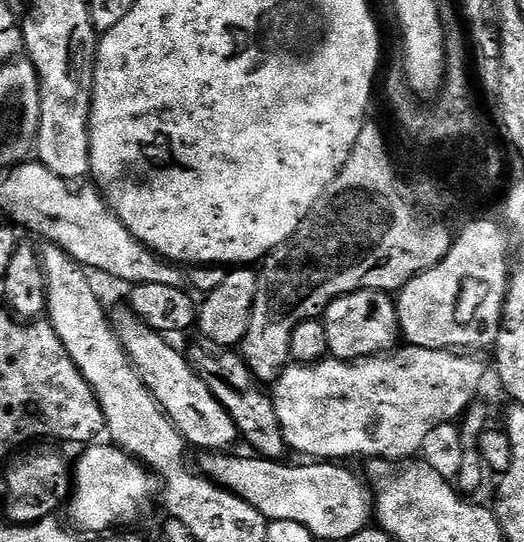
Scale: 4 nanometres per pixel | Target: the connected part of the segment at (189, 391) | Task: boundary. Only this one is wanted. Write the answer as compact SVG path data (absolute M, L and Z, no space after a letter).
M122 309L118 315L114 314L111 322L139 377L145 382L166 417L177 426L190 448L202 447L200 450L205 453L221 453L232 448L229 446L233 442L238 442L235 421L231 421L231 417L225 412L223 405L219 405L211 389L207 389L204 381L194 373L188 358L182 352L180 355L169 344L172 342L166 336L160 331L151 330L128 309Z

